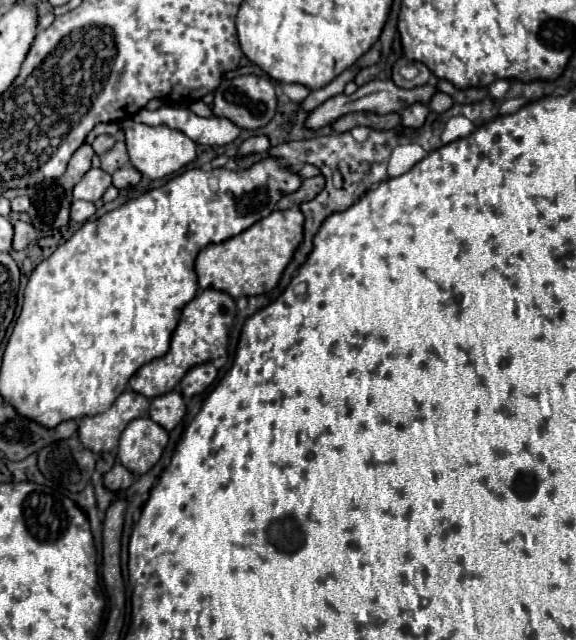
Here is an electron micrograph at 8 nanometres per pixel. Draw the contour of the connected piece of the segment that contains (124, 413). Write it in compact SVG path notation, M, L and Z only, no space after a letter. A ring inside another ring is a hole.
M125 390L109 410L97 416L83 418L79 422L79 440L95 454L115 452L117 442L125 426L145 416L149 410L149 400L133 390Z

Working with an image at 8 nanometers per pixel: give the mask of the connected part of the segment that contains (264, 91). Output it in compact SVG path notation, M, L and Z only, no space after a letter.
M243 74L231 80L223 80L215 92L215 102L213 102L215 116L223 116L245 130L263 128L275 116L275 108L277 108L277 96L273 82L269 78L255 74Z

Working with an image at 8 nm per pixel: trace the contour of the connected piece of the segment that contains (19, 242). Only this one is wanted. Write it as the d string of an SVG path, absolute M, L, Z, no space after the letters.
M15 222L15 236L13 236L13 250L25 250L33 240L35 240L35 228L27 222Z

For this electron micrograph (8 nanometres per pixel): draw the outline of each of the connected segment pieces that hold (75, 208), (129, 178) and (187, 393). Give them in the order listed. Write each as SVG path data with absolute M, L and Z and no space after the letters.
M73 200L71 204L71 220L73 222L87 222L89 218L95 216L95 204L93 202L85 202L85 200Z
M125 166L119 168L117 172L113 172L113 186L115 188L133 188L141 182L141 172L137 172L133 166Z
M211 362L209 364L201 364L197 368L191 368L183 376L183 380L179 384L179 392L185 398L191 398L195 394L201 394L215 380L215 376L217 376L217 370L215 370L215 366Z

